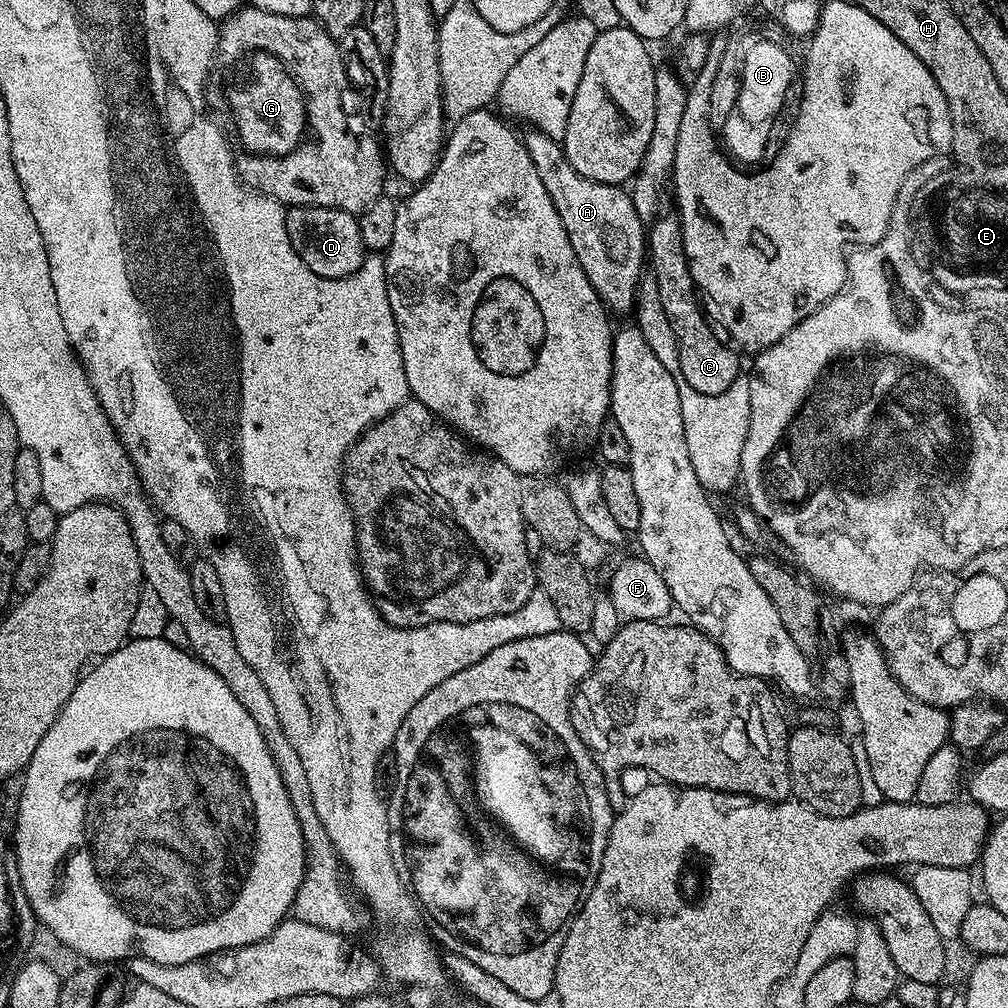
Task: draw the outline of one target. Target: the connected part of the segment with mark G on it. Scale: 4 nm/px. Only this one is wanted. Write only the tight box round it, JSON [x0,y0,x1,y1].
[228,52,306,156]

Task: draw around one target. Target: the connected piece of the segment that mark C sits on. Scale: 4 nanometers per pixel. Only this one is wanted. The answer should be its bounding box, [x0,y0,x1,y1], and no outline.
[646,214,741,396]

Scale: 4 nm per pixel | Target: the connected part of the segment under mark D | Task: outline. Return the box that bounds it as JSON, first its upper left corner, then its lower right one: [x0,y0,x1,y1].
[286,205,366,280]

